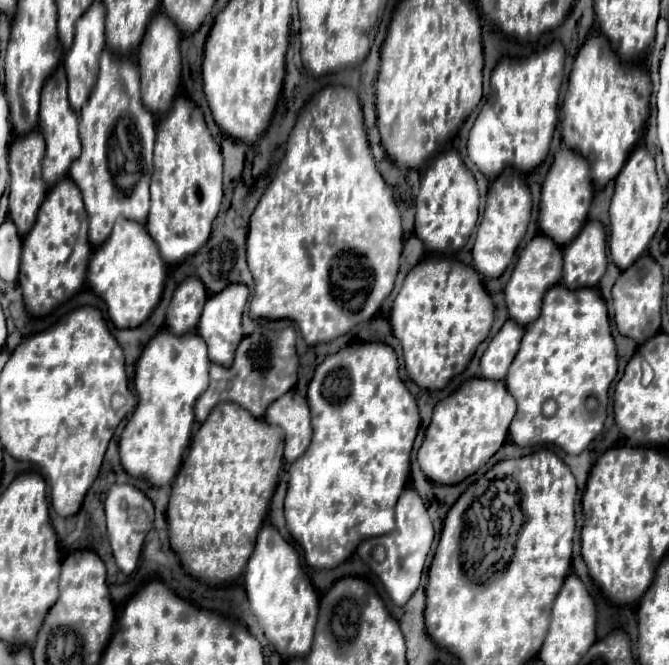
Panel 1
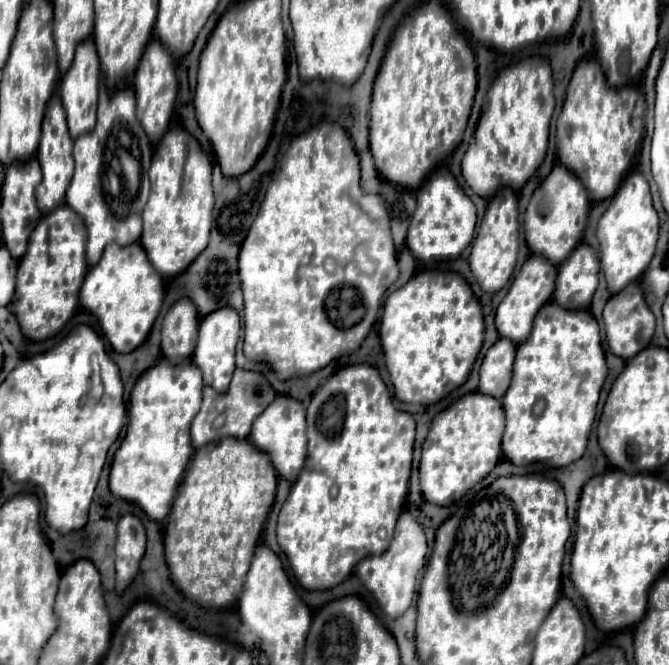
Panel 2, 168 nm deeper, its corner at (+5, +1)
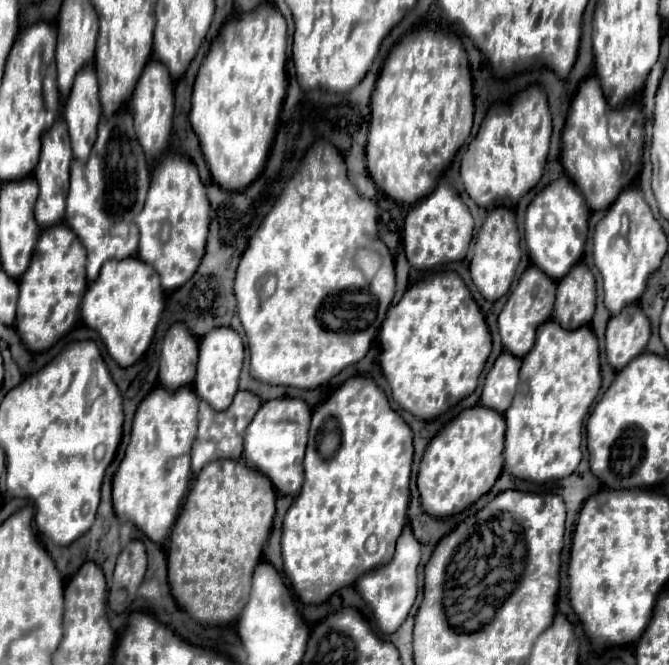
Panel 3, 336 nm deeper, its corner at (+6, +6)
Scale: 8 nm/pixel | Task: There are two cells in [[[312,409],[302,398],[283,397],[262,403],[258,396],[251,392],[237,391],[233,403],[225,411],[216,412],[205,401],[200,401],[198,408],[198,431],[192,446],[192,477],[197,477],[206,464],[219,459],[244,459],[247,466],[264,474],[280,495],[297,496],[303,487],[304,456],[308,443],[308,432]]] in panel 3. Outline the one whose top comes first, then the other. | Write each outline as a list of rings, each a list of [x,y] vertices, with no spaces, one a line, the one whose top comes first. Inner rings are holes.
[[[237,391],[233,403],[225,411],[216,412],[205,401],[200,401],[198,408],[198,431],[192,446],[192,477],[197,477],[206,464],[219,459],[242,459],[243,435],[262,405],[261,399],[251,392]]]
[[[283,397],[264,402],[243,435],[243,452],[247,466],[264,474],[280,495],[297,496],[303,487],[304,456],[312,409],[302,398]]]

